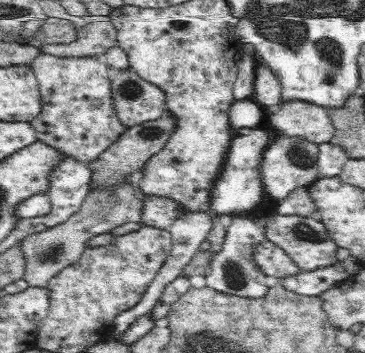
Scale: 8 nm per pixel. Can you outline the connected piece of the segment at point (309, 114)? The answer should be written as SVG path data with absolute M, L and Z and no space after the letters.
M281 102L279 112L266 114L270 128L282 136L298 136L321 147L329 145L336 129L328 116L329 110L303 102Z

